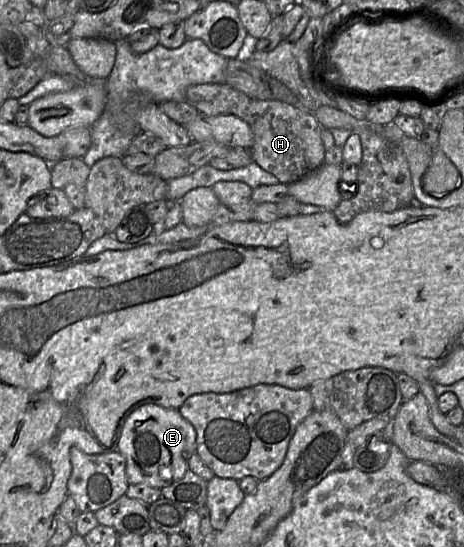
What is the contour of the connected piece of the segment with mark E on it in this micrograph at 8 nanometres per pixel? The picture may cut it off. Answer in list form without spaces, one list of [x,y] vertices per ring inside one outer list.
[[[143,404],[131,411],[122,423],[117,451],[126,459],[129,484],[144,484],[160,490],[179,481],[188,471],[187,459],[196,451],[196,431],[178,409]]]

